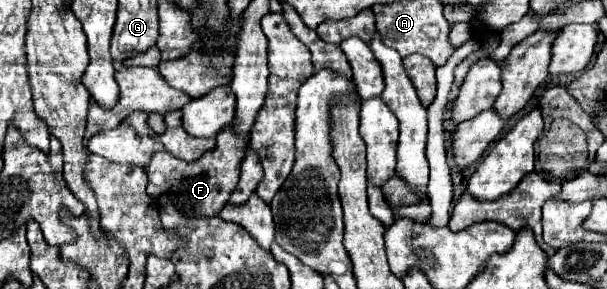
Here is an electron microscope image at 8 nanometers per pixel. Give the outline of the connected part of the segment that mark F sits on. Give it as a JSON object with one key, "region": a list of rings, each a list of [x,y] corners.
{"region":[[[234,123],[224,127],[216,135],[216,147],[202,155],[196,163],[186,163],[170,155],[168,151],[160,151],[152,157],[146,173],[148,173],[148,195],[162,197],[168,195],[174,205],[190,217],[214,217],[228,203],[230,193],[236,189],[240,179],[240,163],[246,157],[250,147],[248,139],[240,139],[234,133]]]}

